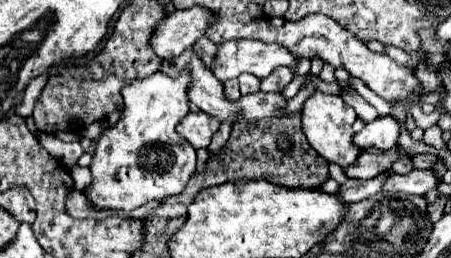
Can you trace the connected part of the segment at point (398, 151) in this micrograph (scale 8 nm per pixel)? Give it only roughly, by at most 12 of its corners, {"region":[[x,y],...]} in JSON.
{"region":[[401,147],[381,151],[377,155],[361,153],[347,177],[371,179],[389,173],[401,157],[417,153]]}

